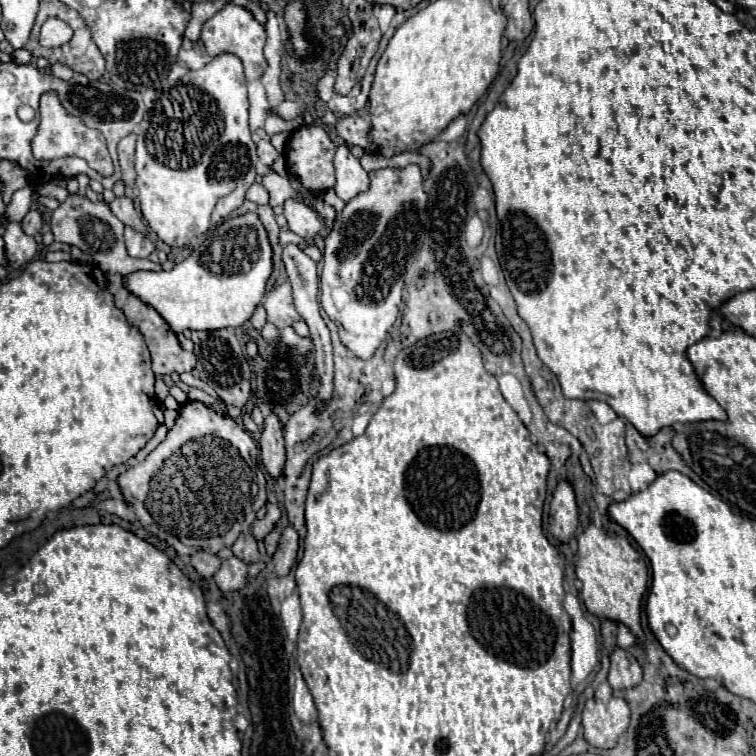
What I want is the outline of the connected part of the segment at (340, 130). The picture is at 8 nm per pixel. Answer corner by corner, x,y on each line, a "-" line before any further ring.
341,117
341,119
337,121
335,129
337,129
337,135
339,135
349,147
359,145
359,147
363,147
363,149
367,149
367,151
375,151
375,149
377,149
373,143
367,141
367,133
369,133
369,129
371,129
369,119
361,119
361,117

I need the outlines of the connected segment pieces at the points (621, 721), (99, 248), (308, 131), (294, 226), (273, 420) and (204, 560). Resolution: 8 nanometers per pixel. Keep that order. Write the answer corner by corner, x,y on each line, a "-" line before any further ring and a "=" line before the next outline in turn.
611,697
607,703
589,699
583,709
583,737
597,749
613,749
629,727
629,707
625,699
=
69,193
67,199
59,203
59,207
51,215
51,231
55,235
55,241
65,245
77,245
81,251
89,253
91,259
99,265
99,269
105,275
113,275
113,273
129,275
139,269
159,271
161,269
159,263
151,263
149,259
137,259
127,253
125,241
123,241
123,227
125,227
123,221
111,213
105,201
93,203
85,195
77,195
77,193
=
317,125
299,127
285,147
289,173
295,175
307,191
321,191
335,183
333,155
335,145
=
293,197
285,201
285,219
289,229
303,239
311,239
321,229
317,213
309,205
305,205
303,197
=
273,413
265,417
265,427
259,439
259,447
265,471
269,473
269,477
277,481
285,469
285,445
283,445
283,427
=
197,551
191,555
191,565
197,569
199,575
203,575
205,579
213,577
213,573
219,569
221,565
221,559
213,553
207,553
207,551

